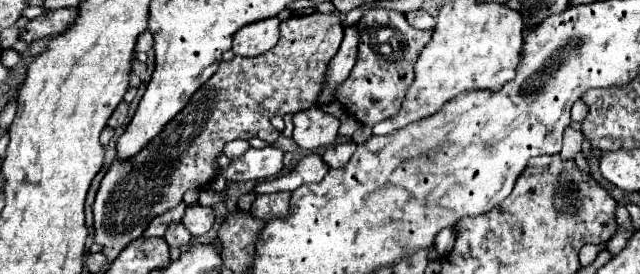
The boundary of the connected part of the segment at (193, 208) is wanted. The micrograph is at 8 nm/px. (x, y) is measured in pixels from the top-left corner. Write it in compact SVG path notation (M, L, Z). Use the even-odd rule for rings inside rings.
M190 205L186 209L186 215L182 219L182 225L190 231L192 237L200 237L212 229L214 223L214 211L212 207L202 207L202 205Z

